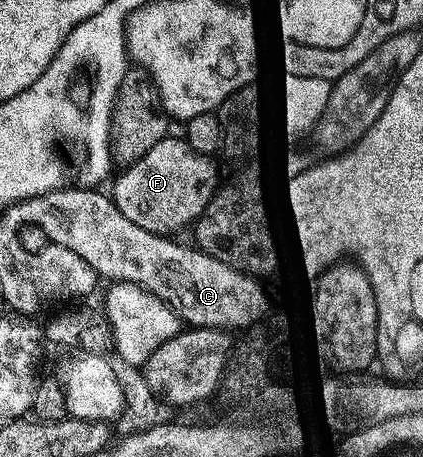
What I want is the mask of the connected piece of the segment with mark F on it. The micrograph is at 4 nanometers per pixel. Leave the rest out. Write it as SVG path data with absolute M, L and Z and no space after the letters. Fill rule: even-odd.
M166 136L135 164L117 178L111 197L122 214L155 235L165 236L179 227L185 228L195 208L203 201L206 185L219 175L219 168L205 154L196 154L185 142Z

